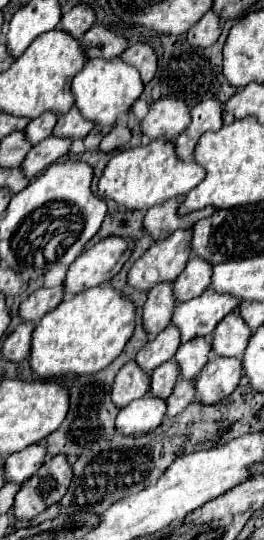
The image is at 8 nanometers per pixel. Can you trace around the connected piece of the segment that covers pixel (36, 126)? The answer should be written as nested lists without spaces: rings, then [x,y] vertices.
[[[46,111],[44,115],[32,119],[32,121],[28,123],[28,127],[26,127],[26,135],[28,135],[28,139],[32,139],[32,145],[36,145],[36,143],[40,143],[42,139],[50,137],[52,131],[54,131],[56,121],[58,121],[58,115],[56,115],[54,111]]]

